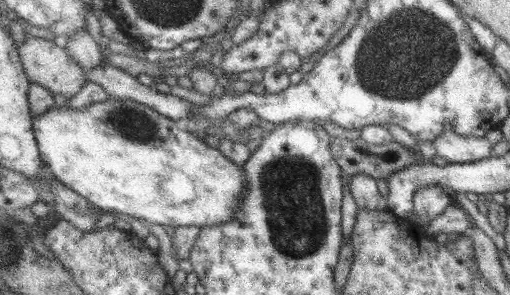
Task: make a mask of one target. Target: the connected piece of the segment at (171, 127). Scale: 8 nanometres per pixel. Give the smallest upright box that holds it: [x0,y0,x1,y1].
[34,99,247,226]

